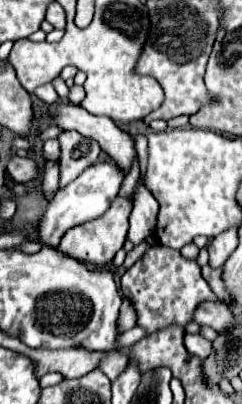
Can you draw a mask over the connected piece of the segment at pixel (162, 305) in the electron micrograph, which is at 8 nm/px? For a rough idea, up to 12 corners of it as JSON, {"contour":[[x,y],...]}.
{"contour":[[151,246],[121,276],[147,334],[219,302],[197,262]]}

